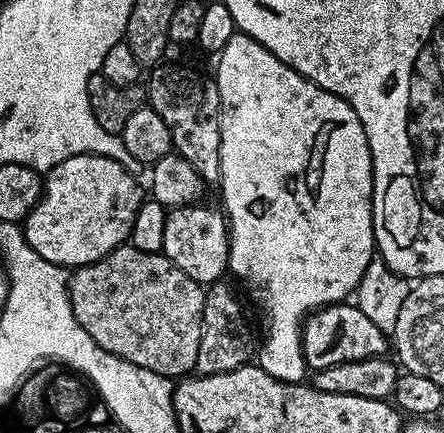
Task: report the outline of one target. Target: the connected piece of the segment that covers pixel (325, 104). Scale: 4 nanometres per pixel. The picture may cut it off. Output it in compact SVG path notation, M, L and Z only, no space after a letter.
M233 33L227 39L227 47L216 54L217 73L215 80L219 91L219 107L221 108L221 130L219 131L219 163L216 168L221 172L221 205L229 227L229 273L239 280L246 281L253 288L253 297L259 308L265 312L265 349L258 348L255 353L256 364L260 365L267 375L280 381L304 382L307 377L305 356L301 350L301 327L310 313L322 309L324 305L335 305L346 300L345 297L356 290L363 279L367 267L375 260L373 243L373 164L371 163L371 147L367 143L367 135L363 131L363 123L359 123L359 115L339 95L331 95L323 87L311 83L299 71L287 67L267 47L263 47L246 33Z

